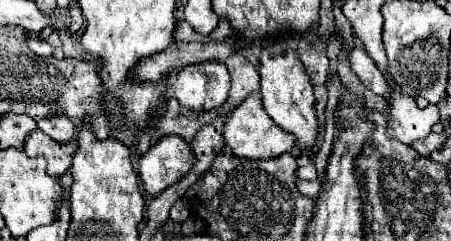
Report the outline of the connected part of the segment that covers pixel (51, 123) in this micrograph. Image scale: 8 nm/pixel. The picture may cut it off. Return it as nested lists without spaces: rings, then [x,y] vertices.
[[[46,117],[38,121],[38,129],[44,131],[54,141],[62,141],[62,143],[70,141],[76,133],[76,125],[68,117]]]

